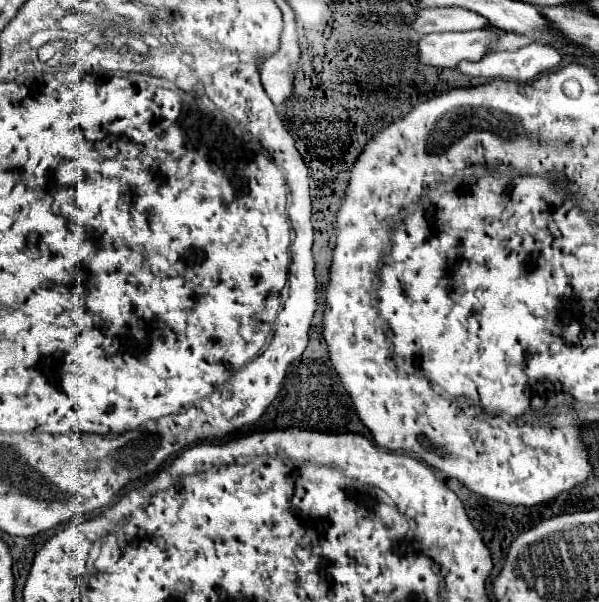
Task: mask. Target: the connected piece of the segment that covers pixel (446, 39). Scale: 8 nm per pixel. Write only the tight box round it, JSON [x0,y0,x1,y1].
[419,29,497,67]

